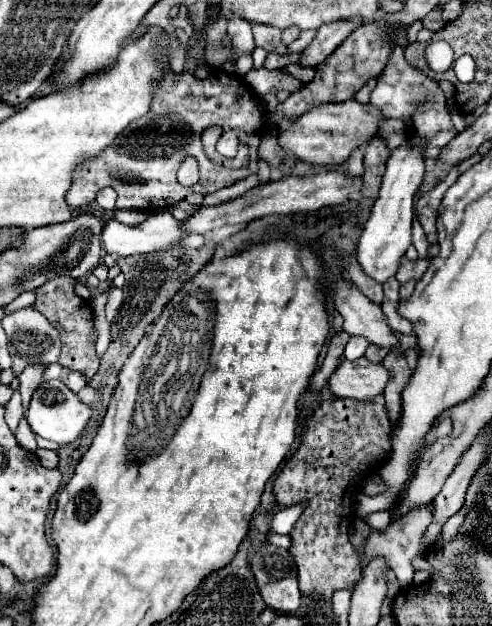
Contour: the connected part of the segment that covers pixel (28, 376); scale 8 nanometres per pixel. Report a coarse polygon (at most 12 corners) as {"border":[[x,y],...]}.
{"border":[[35,363],[21,375],[19,393],[27,407],[35,387],[43,383],[47,363]]}

